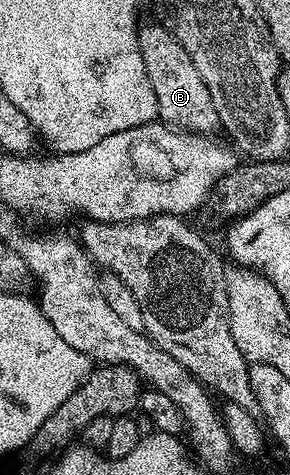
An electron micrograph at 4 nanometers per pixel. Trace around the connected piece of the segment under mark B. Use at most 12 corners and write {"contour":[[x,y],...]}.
{"contour":[[141,23],[157,117],[181,132],[220,119],[186,46],[164,23]]}

